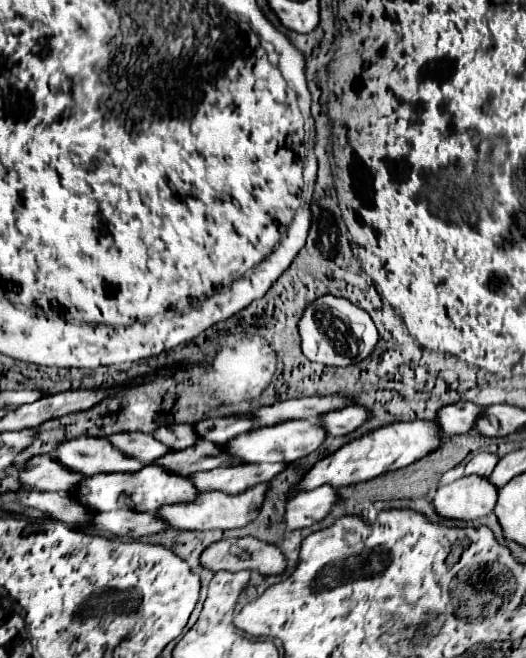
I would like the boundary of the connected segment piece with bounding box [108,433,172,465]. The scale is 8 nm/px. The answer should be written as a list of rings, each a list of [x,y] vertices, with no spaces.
[[[118,433],[110,435],[108,441],[112,441],[114,447],[120,447],[126,455],[132,455],[134,459],[140,459],[142,463],[152,465],[160,457],[168,455],[172,449],[160,443],[156,437],[146,435],[146,433]]]

